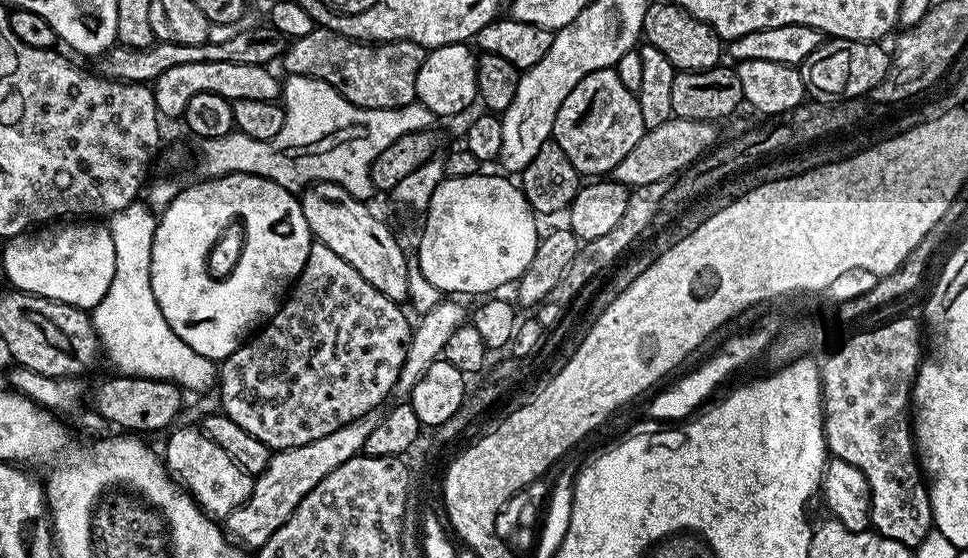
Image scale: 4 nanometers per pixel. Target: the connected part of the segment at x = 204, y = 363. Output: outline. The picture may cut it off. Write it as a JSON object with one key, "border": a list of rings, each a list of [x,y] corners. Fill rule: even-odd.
{"border":[[[137,202],[107,217],[110,238],[114,238],[115,270],[110,289],[91,311],[106,360],[119,375],[169,380],[183,391],[208,392],[217,385],[218,366],[213,360],[191,350],[172,330],[154,298],[150,262],[157,213],[147,203]]]}

